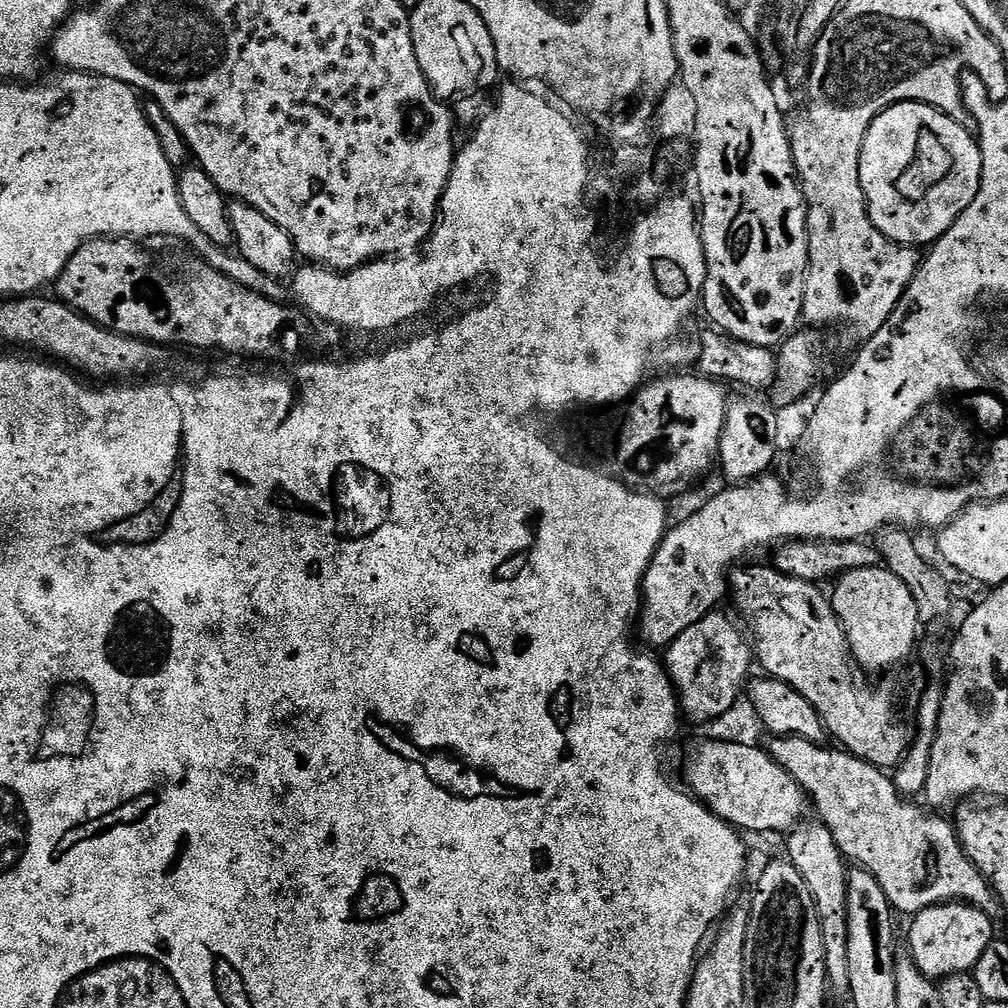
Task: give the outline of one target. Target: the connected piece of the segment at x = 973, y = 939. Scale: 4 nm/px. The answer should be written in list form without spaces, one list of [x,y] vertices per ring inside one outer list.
[[[949,900],[942,904],[935,904],[929,908],[923,908],[921,912],[911,917],[912,925],[908,928],[908,948],[912,961],[922,970],[922,974],[933,978],[943,978],[958,972],[972,972],[975,969],[978,958],[982,958],[982,950],[990,946],[994,939],[992,932],[993,917],[987,916],[982,909],[975,905],[959,900]]]

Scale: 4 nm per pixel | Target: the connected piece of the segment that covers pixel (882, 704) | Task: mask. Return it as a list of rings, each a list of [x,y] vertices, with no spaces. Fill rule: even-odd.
[[[774,566],[739,568],[731,573],[730,588],[736,591],[737,610],[748,619],[759,667],[761,664],[771,679],[786,682],[813,704],[843,751],[881,770],[895,769],[916,739],[916,712],[926,687],[923,667],[889,671],[883,677],[884,688],[875,684],[875,679],[852,659],[831,599],[823,596],[813,581],[787,576]]]

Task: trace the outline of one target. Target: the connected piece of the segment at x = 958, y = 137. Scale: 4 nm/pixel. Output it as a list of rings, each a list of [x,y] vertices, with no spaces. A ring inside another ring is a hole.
[[[916,101],[892,104],[880,114],[869,126],[867,136],[863,140],[862,154],[859,156],[859,180],[862,182],[863,194],[867,200],[871,221],[874,222],[876,229],[886,235],[886,238],[890,238],[896,244],[908,247],[924,248],[934,244],[958,220],[961,214],[965,212],[966,207],[970,206],[974,202],[974,198],[977,197],[978,190],[981,188],[981,172],[981,150],[977,137],[968,128],[954,122],[952,116],[948,116],[928,104]]]

